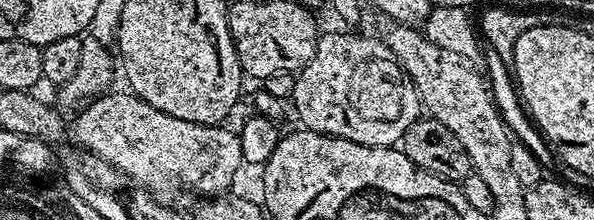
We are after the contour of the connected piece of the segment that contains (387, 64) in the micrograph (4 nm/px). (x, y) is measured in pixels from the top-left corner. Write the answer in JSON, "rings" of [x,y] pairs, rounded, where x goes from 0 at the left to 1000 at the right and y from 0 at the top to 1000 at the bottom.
{"rings":[[[599,141],[554,145],[535,159],[530,245],[520,291],[498,332],[500,368],[490,441],[490,491],[500,505],[512,577],[545,618],[569,618],[626,673],[658,673],[673,659],[680,600],[712,509],[709,445],[689,341],[665,264],[665,245],[633,159],[599,164]]]}

